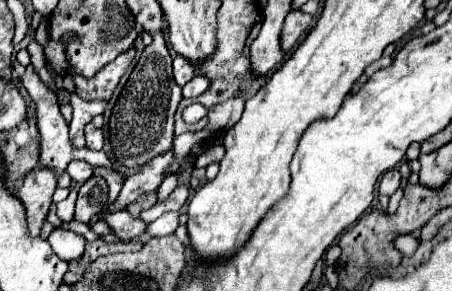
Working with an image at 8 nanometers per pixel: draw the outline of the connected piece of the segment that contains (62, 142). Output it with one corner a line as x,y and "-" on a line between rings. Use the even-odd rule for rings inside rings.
28,65
26,67
26,73
22,75
22,85
24,89
28,91
28,95
34,99
36,103
36,115
38,115
38,129
40,129
40,135
42,135
42,153
40,153
40,163
42,167
50,167
56,175
62,175
68,167
70,161
86,161
90,163
92,167
104,167
104,169
110,169
110,171
116,171
120,173
120,169
116,167
116,163
110,161
110,157
104,153
104,151
90,151
90,149
76,149
72,147
70,139
68,139
68,125
64,121
64,117
60,115
60,109
58,109
58,101
56,101
56,95
40,81
40,77
36,75
34,67

